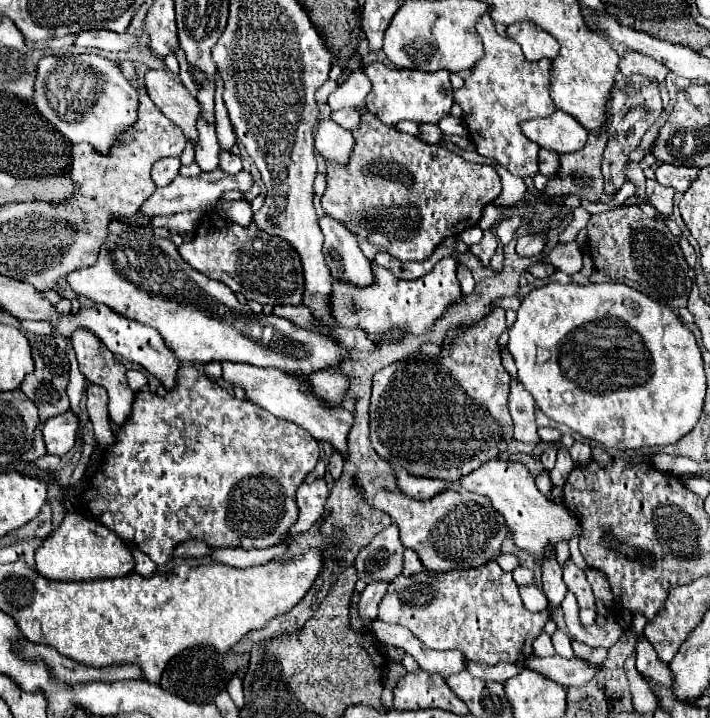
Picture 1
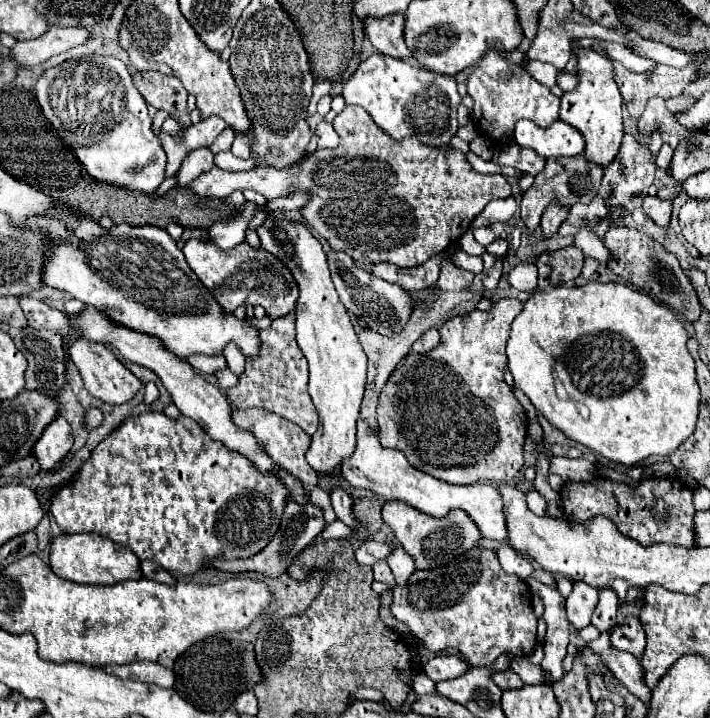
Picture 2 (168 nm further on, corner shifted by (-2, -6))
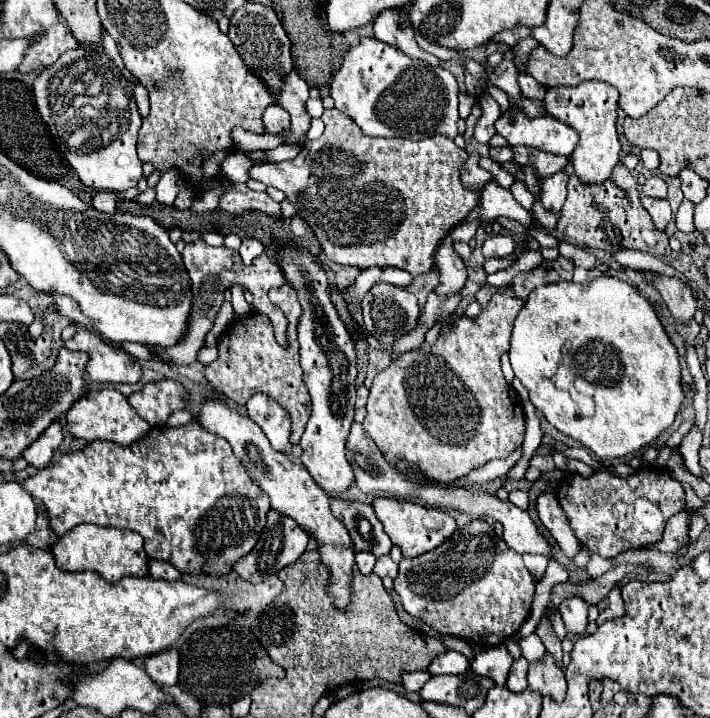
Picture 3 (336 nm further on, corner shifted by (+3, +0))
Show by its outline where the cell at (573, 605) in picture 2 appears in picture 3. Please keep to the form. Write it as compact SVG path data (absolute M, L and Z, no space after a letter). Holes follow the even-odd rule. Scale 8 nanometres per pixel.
M574 595L566 601L560 603L560 613L562 613L562 619L564 619L564 625L570 633L576 633L576 635L582 635L584 629L586 629L586 613L588 613L588 603Z

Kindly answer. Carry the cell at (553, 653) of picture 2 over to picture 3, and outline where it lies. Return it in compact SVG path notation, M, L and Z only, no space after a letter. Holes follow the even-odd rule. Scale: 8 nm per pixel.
M546 651L546 655L540 661L530 663L528 687L542 695L550 695L552 699L558 699L558 701L564 699L566 695L564 669L556 663L552 653Z

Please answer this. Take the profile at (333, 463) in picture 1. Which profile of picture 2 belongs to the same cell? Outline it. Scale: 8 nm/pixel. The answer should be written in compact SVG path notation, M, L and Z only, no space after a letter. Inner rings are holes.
M337 487L331 493L331 503L337 513L337 519L341 519L345 525L349 525L353 529L361 529L361 521L353 515L353 499L343 487Z

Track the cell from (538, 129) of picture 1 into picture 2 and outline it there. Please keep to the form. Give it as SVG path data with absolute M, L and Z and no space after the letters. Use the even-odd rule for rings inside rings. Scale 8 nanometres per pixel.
M519 119L513 131L513 139L519 147L533 149L543 159L549 157L575 157L585 151L583 135L575 127L555 121L551 127L537 127L533 121Z

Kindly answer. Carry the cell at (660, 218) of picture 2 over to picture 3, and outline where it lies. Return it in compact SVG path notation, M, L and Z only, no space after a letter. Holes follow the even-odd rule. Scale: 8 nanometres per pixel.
M642 195L642 207L650 213L656 229L664 231L664 227L668 225L668 221L672 219L672 211L670 211L670 205L666 199L654 199L654 197L646 197Z

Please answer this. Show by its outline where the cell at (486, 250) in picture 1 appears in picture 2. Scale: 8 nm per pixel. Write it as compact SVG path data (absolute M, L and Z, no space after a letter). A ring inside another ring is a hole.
M467 231L467 233L459 239L459 243L461 243L461 249L463 249L467 255L483 255L483 253L485 253L485 247L479 245L479 243L473 239L473 231Z

